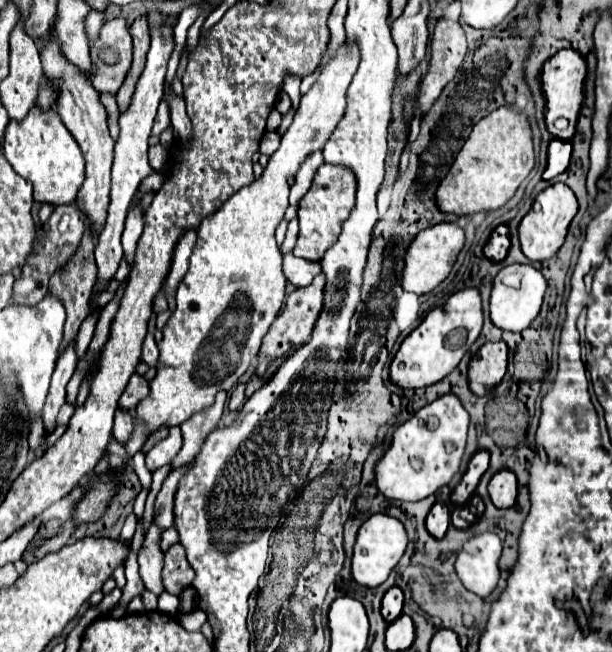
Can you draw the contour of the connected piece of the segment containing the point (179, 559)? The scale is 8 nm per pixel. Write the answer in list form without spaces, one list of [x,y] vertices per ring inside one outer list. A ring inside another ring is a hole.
[[[177,543],[165,551],[165,567],[163,567],[163,587],[167,593],[179,595],[183,587],[187,587],[195,577],[193,567],[185,557],[185,549]]]

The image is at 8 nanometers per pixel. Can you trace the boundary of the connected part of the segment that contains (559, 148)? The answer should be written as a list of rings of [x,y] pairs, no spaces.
[[[551,139],[549,143],[549,159],[547,159],[547,169],[543,173],[545,181],[551,181],[553,177],[561,175],[569,161],[571,161],[571,153],[573,153],[573,145],[569,141],[563,139]]]

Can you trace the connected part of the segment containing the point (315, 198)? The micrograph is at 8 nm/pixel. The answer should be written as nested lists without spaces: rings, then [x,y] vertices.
[[[321,165],[315,173],[311,189],[299,201],[299,239],[293,249],[293,255],[307,261],[319,261],[323,253],[337,241],[341,233],[341,223],[347,219],[353,205],[355,205],[353,173],[345,167]]]

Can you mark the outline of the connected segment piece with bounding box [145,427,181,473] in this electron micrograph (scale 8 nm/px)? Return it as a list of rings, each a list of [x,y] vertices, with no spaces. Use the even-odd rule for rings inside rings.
[[[171,427],[169,437],[163,439],[161,443],[157,443],[147,453],[147,459],[145,459],[147,469],[153,473],[155,469],[159,469],[163,465],[169,465],[173,461],[173,457],[179,453],[179,449],[181,449],[181,429],[179,427]]]

